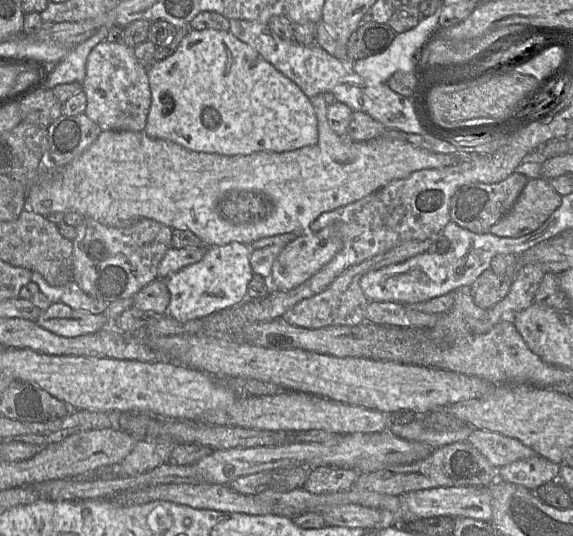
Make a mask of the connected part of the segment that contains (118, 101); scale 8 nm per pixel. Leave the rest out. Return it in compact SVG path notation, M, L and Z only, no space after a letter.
M100 42L88 56L81 87L87 97L84 114L102 130L144 131L151 105L151 90L147 68L138 62L133 48L123 42Z

